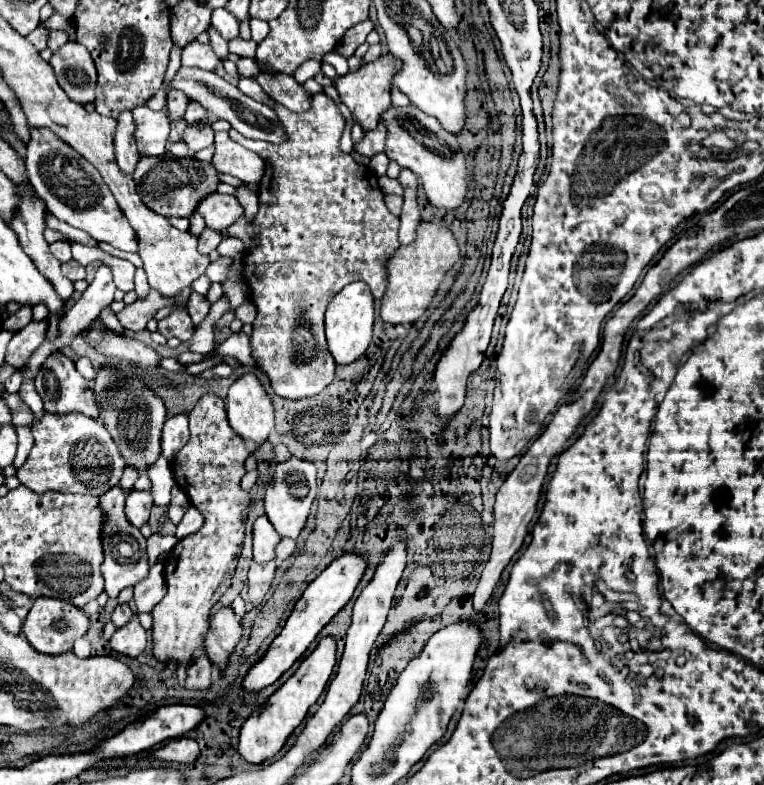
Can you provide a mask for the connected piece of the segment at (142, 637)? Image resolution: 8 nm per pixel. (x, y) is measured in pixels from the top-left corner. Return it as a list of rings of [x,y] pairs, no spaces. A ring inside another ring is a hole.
[[[133,616],[133,620],[125,628],[117,630],[109,640],[109,646],[117,654],[137,658],[147,648],[147,632],[139,624],[139,618]]]

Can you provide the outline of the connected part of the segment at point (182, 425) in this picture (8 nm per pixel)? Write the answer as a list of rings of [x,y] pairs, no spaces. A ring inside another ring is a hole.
[[[177,414],[177,416],[169,416],[167,418],[167,422],[163,426],[163,440],[161,440],[163,456],[167,460],[171,460],[173,454],[187,444],[187,440],[189,440],[187,422],[189,420],[187,420],[185,414]]]

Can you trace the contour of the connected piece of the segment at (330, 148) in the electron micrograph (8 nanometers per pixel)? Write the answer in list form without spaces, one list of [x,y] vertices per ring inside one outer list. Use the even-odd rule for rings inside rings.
[[[313,94],[311,110],[307,110],[307,112],[303,112],[303,114],[291,112],[291,110],[287,110],[285,106],[281,106],[281,104],[275,106],[275,112],[277,112],[279,120],[283,122],[285,132],[287,132],[287,136],[289,136],[287,142],[283,142],[281,146],[260,140],[260,150],[258,150],[259,141],[249,140],[249,138],[241,136],[239,132],[229,130],[231,140],[235,140],[237,144],[241,144],[241,146],[245,146],[245,148],[249,148],[249,150],[255,150],[255,152],[265,160],[267,168],[265,168],[265,174],[263,174],[263,178],[261,178],[261,182],[259,182],[259,212],[257,212],[257,216],[255,216],[255,222],[253,222],[253,224],[247,224],[247,220],[245,220],[245,216],[243,216],[243,218],[237,220],[237,224],[233,224],[233,226],[227,230],[227,234],[229,234],[229,236],[235,236],[235,238],[239,238],[239,240],[243,240],[245,246],[247,246],[247,250],[249,250],[249,254],[245,256],[245,270],[243,270],[243,274],[245,274],[245,282],[247,282],[247,286],[249,286],[249,294],[251,294],[255,306],[257,306],[257,318],[255,318],[255,322],[253,322],[253,336],[251,336],[253,358],[257,360],[257,364],[261,366],[261,370],[265,370],[265,374],[269,376],[271,388],[273,388],[273,392],[275,392],[279,398],[283,398],[283,400],[301,400],[301,398],[311,398],[311,396],[321,394],[321,392],[325,390],[325,386],[333,382],[335,360],[333,360],[331,352],[327,350],[327,340],[325,340],[325,330],[323,330],[323,316],[325,316],[325,310],[327,310],[327,304],[331,302],[331,298],[333,298],[337,292],[341,292],[347,284],[357,282],[357,280],[369,284],[369,288],[371,288],[371,292],[373,292],[373,296],[375,296],[377,302],[383,298],[385,288],[387,288],[387,262],[389,262],[389,256],[393,256],[393,252],[397,252],[397,248],[401,246],[401,244],[399,244],[399,238],[397,238],[397,232],[399,232],[399,218],[393,216],[393,214],[387,210],[387,206],[385,206],[385,202],[383,202],[383,192],[381,192],[381,188],[379,188],[379,184],[377,184],[375,174],[373,174],[367,166],[357,164],[349,154],[341,154],[341,150],[339,150],[339,140],[341,140],[341,134],[343,134],[343,130],[345,130],[345,118],[343,118],[343,114],[339,112],[339,108],[335,106],[335,102],[333,102],[329,96],[325,96],[325,94]],[[255,240],[259,242],[259,246],[251,246],[251,242],[255,242]]]

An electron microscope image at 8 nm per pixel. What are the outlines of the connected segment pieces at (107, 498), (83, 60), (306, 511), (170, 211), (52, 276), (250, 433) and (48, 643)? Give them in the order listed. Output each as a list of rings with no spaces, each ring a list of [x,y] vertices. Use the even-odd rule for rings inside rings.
[[[119,486],[111,488],[109,492],[105,492],[101,496],[101,508],[107,514],[107,520],[105,520],[105,526],[103,526],[105,562],[103,562],[101,570],[103,570],[103,578],[105,578],[105,592],[107,592],[109,598],[117,598],[121,590],[137,586],[149,574],[149,558],[147,558],[147,550],[145,550],[145,546],[147,546],[145,538],[139,532],[139,528],[131,526],[129,520],[125,518],[123,504],[125,504],[125,494]]]
[[[79,42],[63,44],[53,56],[51,66],[55,70],[57,82],[79,104],[93,102],[97,86],[97,70],[89,50]]]
[[[289,458],[287,462],[279,462],[275,466],[273,478],[275,480],[267,484],[267,494],[265,494],[267,518],[273,524],[273,528],[279,532],[279,536],[297,540],[311,514],[311,504],[317,498],[317,470],[311,462]]]
[[[163,154],[157,158],[147,158],[147,156],[139,158],[137,168],[133,170],[133,180],[137,184],[139,196],[153,212],[157,212],[165,218],[171,218],[171,216],[177,216],[177,218],[185,216],[187,218],[195,212],[197,204],[205,196],[209,196],[217,190],[219,172],[213,168],[211,162],[199,162],[193,156],[177,158],[177,156]]]
[[[17,186],[17,194],[19,194],[19,212],[15,214],[17,218],[13,218],[11,230],[19,236],[19,242],[21,242],[23,250],[25,250],[25,254],[33,260],[33,264],[37,264],[37,270],[53,284],[53,288],[57,288],[57,294],[59,294],[65,302],[69,302],[69,300],[73,298],[73,292],[75,292],[73,282],[63,276],[63,272],[61,272],[61,262],[57,262],[57,260],[51,256],[49,244],[47,244],[45,238],[43,238],[43,230],[45,230],[45,212],[43,212],[43,204],[41,204],[43,200],[41,200],[37,194],[33,194],[33,188],[29,188],[29,186],[25,186],[25,190],[21,190],[21,186]]]
[[[243,374],[233,382],[227,394],[229,426],[243,438],[251,440],[257,448],[269,438],[275,428],[273,404],[255,374]]]
[[[37,598],[25,618],[23,634],[35,650],[45,652],[45,654],[63,654],[63,652],[71,650],[73,642],[87,632],[87,626],[89,626],[87,616],[79,608],[71,606],[69,602],[55,600],[55,598]]]

